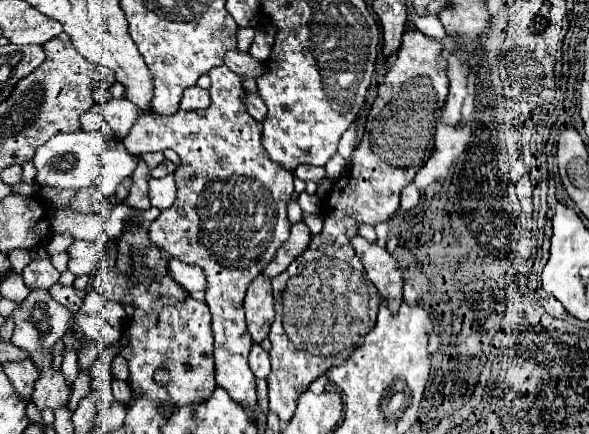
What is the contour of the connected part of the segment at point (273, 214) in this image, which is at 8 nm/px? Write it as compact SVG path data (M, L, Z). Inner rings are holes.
M226 65L214 67L208 73L212 85L210 85L210 107L204 111L178 111L168 117L160 115L140 115L134 127L130 129L124 147L132 155L141 156L144 153L174 149L180 157L180 165L176 169L176 187L178 187L178 199L176 203L162 211L156 221L148 227L148 239L152 245L162 249L170 257L178 257L180 261L188 265L198 265L206 273L206 303L212 313L212 329L214 329L214 363L215 380L218 387L226 389L230 397L238 403L248 405L252 411L256 407L256 377L250 373L248 367L248 351L252 345L252 337L246 329L246 317L244 317L244 293L248 285L258 277L266 265L274 259L274 253L278 247L284 245L284 241L290 235L290 221L286 217L286 207L290 203L292 191L294 191L294 175L280 165L274 165L270 161L266 149L260 143L262 135L262 123L256 121L246 113L246 107L242 105L240 97L244 93L240 77L232 73ZM242 181L254 181L254 185L262 185L266 193L270 193L270 201L262 201L262 205L254 205L254 217L246 217L246 221L238 221L234 217L234 209L226 209L226 201L230 201L230 189L238 189Z

